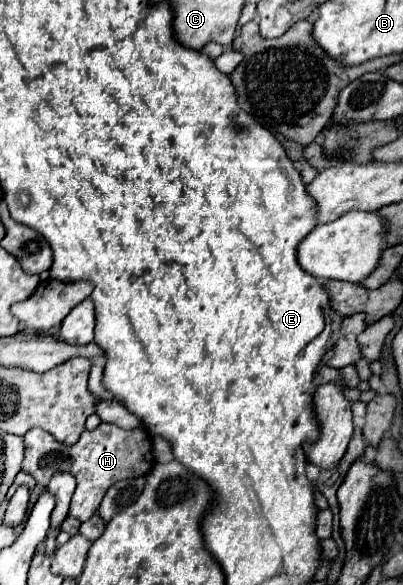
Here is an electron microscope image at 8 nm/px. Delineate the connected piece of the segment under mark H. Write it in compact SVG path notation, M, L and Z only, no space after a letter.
M104 422L94 430L84 430L74 446L58 442L52 434L44 432L42 428L32 428L24 436L24 446L26 446L26 456L22 462L22 470L28 472L36 480L36 484L46 488L56 472L68 472L76 478L76 492L72 496L70 516L78 518L80 522L92 518L92 514L98 510L104 494L112 484L128 478L146 476L154 464L152 442L146 430L142 428L124 430L116 424L104 424Z

